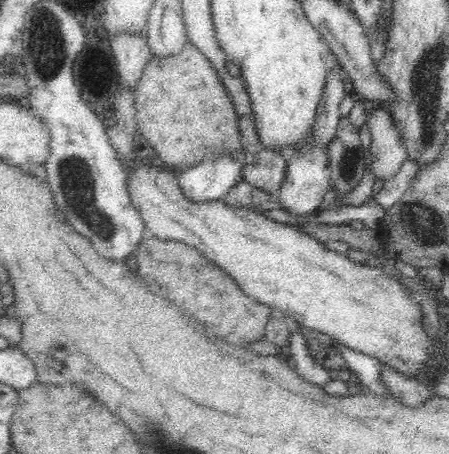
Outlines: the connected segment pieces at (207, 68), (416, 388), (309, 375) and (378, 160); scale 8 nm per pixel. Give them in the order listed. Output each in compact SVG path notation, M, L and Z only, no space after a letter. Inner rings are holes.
M186 42L182 52L170 54L164 58L151 54L150 60L146 63L140 82L137 82L133 90L136 129L146 142L150 142L154 152L158 152L164 166L179 172L202 160L212 158L214 154L229 152L232 156L236 156L243 146L241 145L239 120L232 99L221 83L218 73L200 50Z
M387 365L380 371L380 380L390 396L406 406L414 408L432 398L430 390L421 381L407 377Z
M299 327L290 334L290 346L287 348L288 352L290 352L288 353L289 361L302 377L302 380L323 388L324 384L331 378L329 375L330 370L326 370L314 360L309 351L307 334L300 329L302 328Z
M366 102L366 119L371 134L370 170L375 178L390 180L407 158L407 150L388 109L379 103Z

